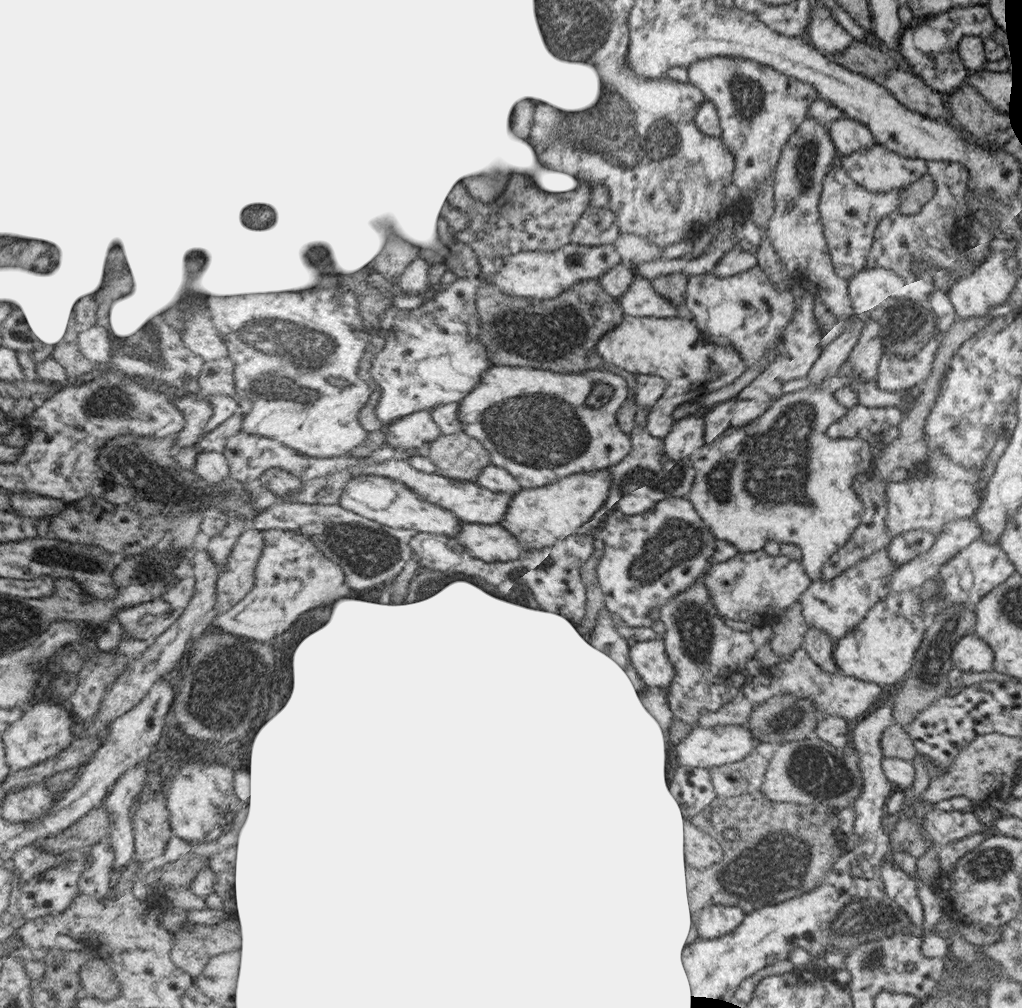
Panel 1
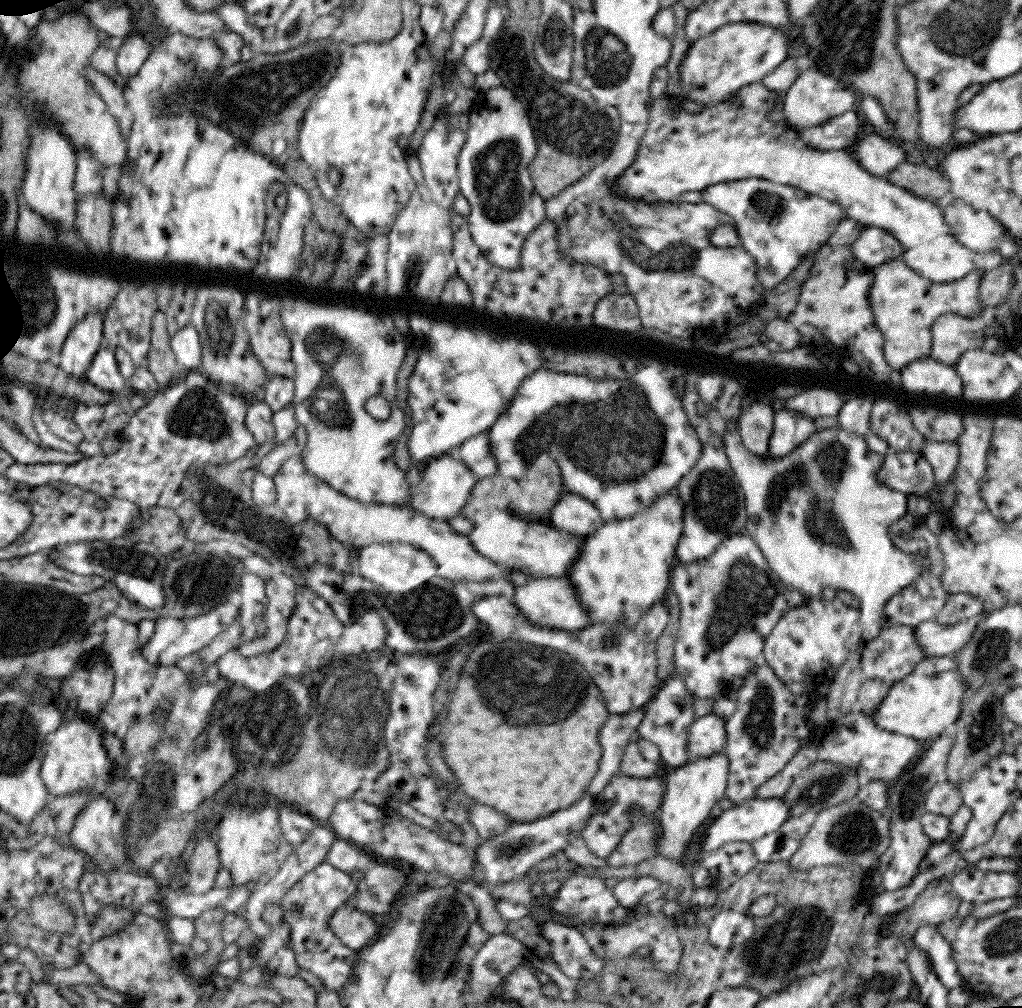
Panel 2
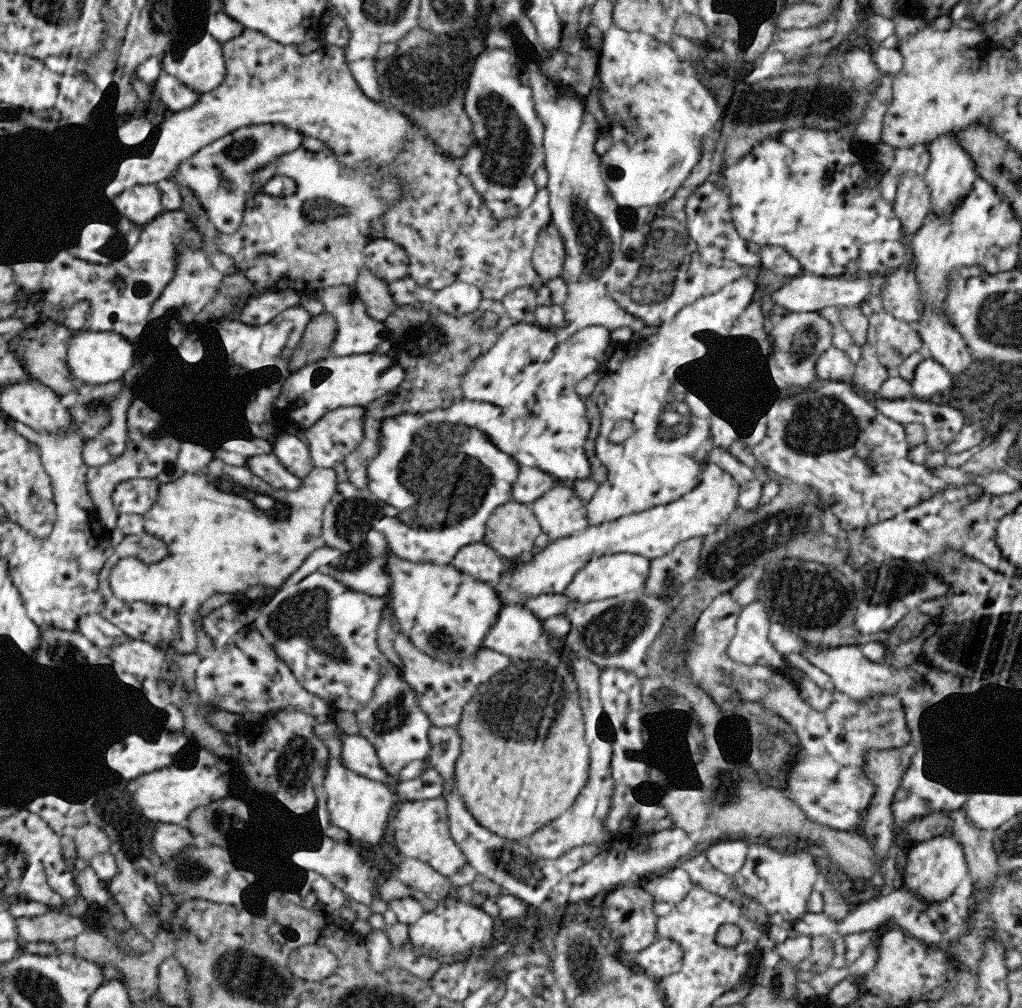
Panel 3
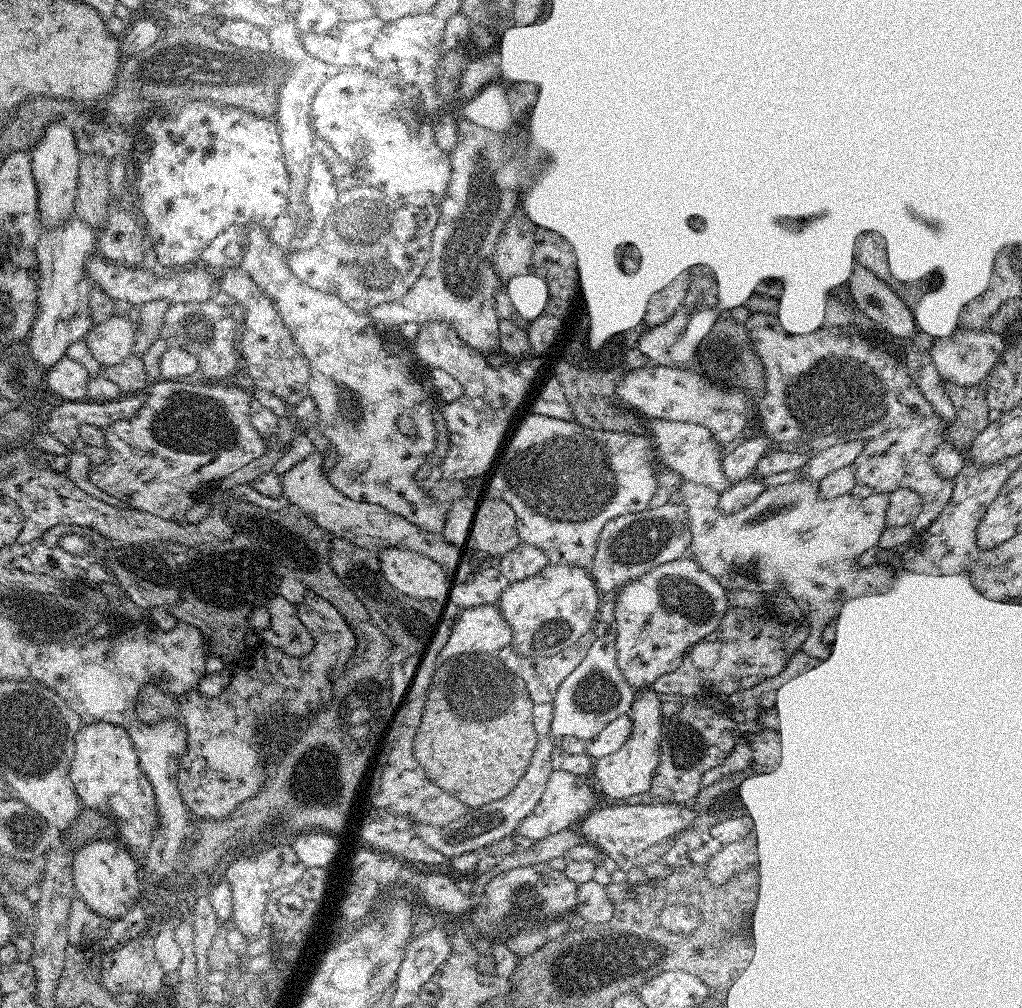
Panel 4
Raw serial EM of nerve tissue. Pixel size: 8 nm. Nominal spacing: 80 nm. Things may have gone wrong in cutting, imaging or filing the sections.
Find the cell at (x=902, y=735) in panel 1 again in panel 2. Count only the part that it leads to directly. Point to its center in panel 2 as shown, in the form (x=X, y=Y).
(x=944, y=799)

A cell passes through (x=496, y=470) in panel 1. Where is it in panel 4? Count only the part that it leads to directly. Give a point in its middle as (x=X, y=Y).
(x=526, y=561)

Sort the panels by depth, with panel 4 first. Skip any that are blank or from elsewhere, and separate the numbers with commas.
4, 3, 2, 1

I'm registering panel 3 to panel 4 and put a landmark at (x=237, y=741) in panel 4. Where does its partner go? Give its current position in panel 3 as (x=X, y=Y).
(x=804, y=756)

